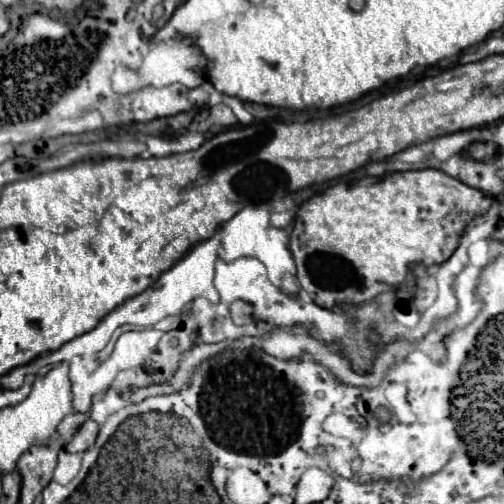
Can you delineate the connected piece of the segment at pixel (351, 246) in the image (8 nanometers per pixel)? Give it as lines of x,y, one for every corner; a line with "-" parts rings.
421,169
421,171
395,171
393,173
393,183
385,183
383,181
385,177
363,177
361,181
357,181
355,185
347,187
345,183
341,185
333,185
329,187
323,197
311,197
307,199
305,203
301,203
297,207
297,213
295,213
295,221
293,221
293,227
291,227
291,235
289,235
289,251
293,253
293,259
295,259
295,265
297,265
297,281
301,285
301,289
319,305
323,307
333,307
337,301
345,301
345,303
363,303
363,301
371,301
375,299
381,291
387,291
389,287
397,285
403,281
407,269
413,265
413,263
419,263
419,273
427,267
427,265
433,265
433,263
443,263
451,253
453,249
457,247
457,241
461,237
461,231
465,229
465,225
475,217
475,215
481,215
489,209
491,205
491,199
485,197
481,191
477,189
471,189
467,187
465,183
445,175
443,171
437,171
437,169

